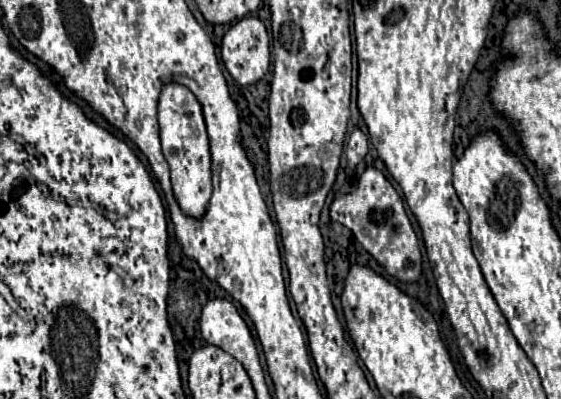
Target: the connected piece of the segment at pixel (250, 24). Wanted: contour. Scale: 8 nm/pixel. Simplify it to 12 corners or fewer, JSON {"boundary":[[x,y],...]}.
{"boundary":[[257,16],[231,26],[221,44],[243,86],[269,70],[269,36]]}

